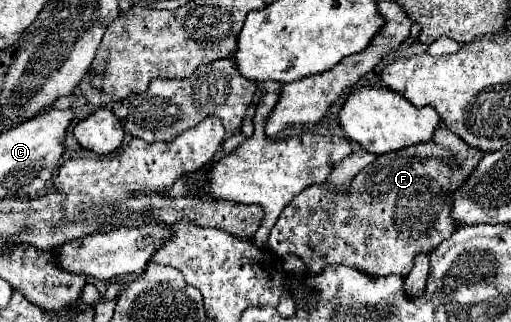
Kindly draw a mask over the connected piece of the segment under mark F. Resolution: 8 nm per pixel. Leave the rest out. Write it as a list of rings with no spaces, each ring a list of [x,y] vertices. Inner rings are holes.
[[[440,126],[426,144],[378,156],[354,176],[346,192],[336,190],[330,182],[302,190],[280,214],[268,244],[278,256],[300,256],[308,272],[322,272],[328,264],[344,264],[372,276],[406,276],[416,254],[432,252],[456,230],[458,224],[450,218],[454,192],[480,158],[478,148],[464,144],[446,126]]]

